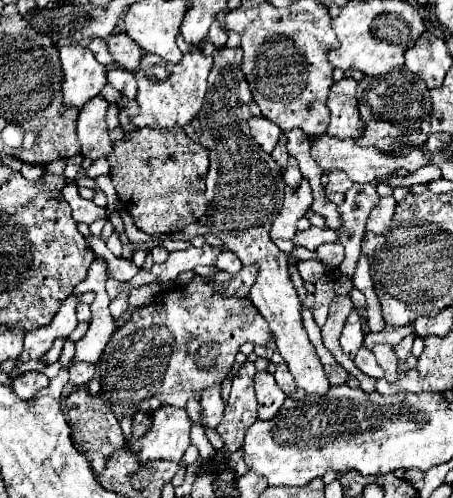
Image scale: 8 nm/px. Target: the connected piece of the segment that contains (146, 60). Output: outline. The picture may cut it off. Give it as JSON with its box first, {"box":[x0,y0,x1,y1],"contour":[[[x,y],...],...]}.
{"box":[132,33,214,128],"contour":[[[181,33],[176,37],[176,43],[184,53],[178,64],[166,62],[154,54],[146,54],[140,62],[140,70],[134,72],[138,82],[136,102],[140,104],[140,114],[132,118],[136,128],[174,128],[186,126],[200,112],[206,90],[208,90],[208,74],[214,66],[214,58],[206,56],[202,50],[188,44]]]}

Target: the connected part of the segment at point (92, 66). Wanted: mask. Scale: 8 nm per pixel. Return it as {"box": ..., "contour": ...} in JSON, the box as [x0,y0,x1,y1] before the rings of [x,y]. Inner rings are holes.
{"box":[60,46,106,108],"contour":[[[62,46],[60,60],[64,68],[64,104],[82,108],[106,86],[106,66],[84,46]]]}

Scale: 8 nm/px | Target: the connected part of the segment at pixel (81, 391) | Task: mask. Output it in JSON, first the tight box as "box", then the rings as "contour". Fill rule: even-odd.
{"box":[66,386,124,474],"contour":[[[74,386],[66,396],[66,408],[68,408],[68,424],[70,424],[70,436],[72,442],[92,464],[94,474],[100,474],[106,468],[106,462],[110,454],[124,446],[124,434],[120,430],[120,424],[114,416],[114,412],[102,402],[100,396],[90,396],[88,386]]]}

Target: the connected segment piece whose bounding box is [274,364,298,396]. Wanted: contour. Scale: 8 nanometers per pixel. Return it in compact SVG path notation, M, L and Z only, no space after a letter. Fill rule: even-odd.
M280 364L280 366L276 368L274 378L276 378L278 386L280 386L288 396L290 396L290 394L294 394L294 392L298 390L298 386L296 386L296 382L294 382L294 376L286 370L286 364Z

